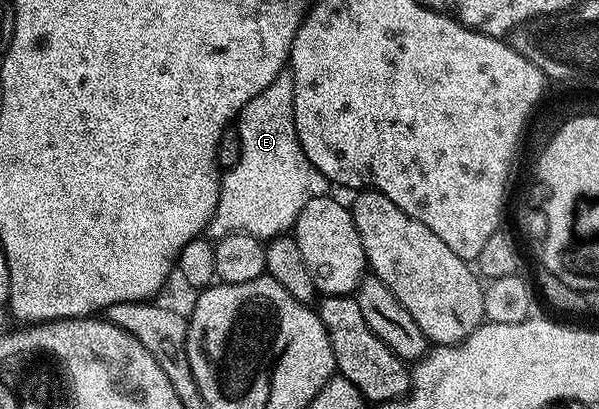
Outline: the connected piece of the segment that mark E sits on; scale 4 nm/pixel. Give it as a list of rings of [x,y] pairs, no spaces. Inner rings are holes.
[[[279,72],[277,79],[273,79],[273,83],[269,83],[269,87],[265,87],[265,91],[261,91],[261,95],[253,95],[253,99],[249,99],[249,103],[245,103],[245,107],[239,112],[237,118],[237,128],[241,135],[241,159],[237,163],[237,167],[226,170],[222,174],[219,182],[219,202],[215,208],[215,215],[211,218],[211,224],[209,226],[210,232],[215,232],[215,235],[222,235],[224,233],[248,233],[260,239],[269,239],[273,236],[283,235],[288,231],[294,230],[297,215],[301,215],[301,207],[305,207],[305,203],[310,203],[312,199],[328,196],[329,182],[325,175],[321,175],[321,171],[317,171],[317,167],[313,167],[313,163],[309,163],[309,159],[297,139],[295,112],[293,111],[293,79],[291,78],[290,72]]]

